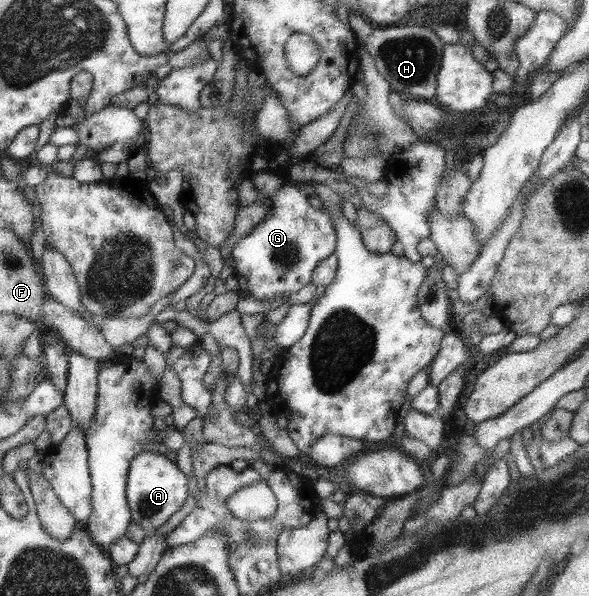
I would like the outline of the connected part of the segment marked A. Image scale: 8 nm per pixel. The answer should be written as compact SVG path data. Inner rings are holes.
M143 451L130 462L126 480L126 497L132 522L140 525L145 535L164 525L172 515L180 511L188 491L187 475L178 466L157 452Z

